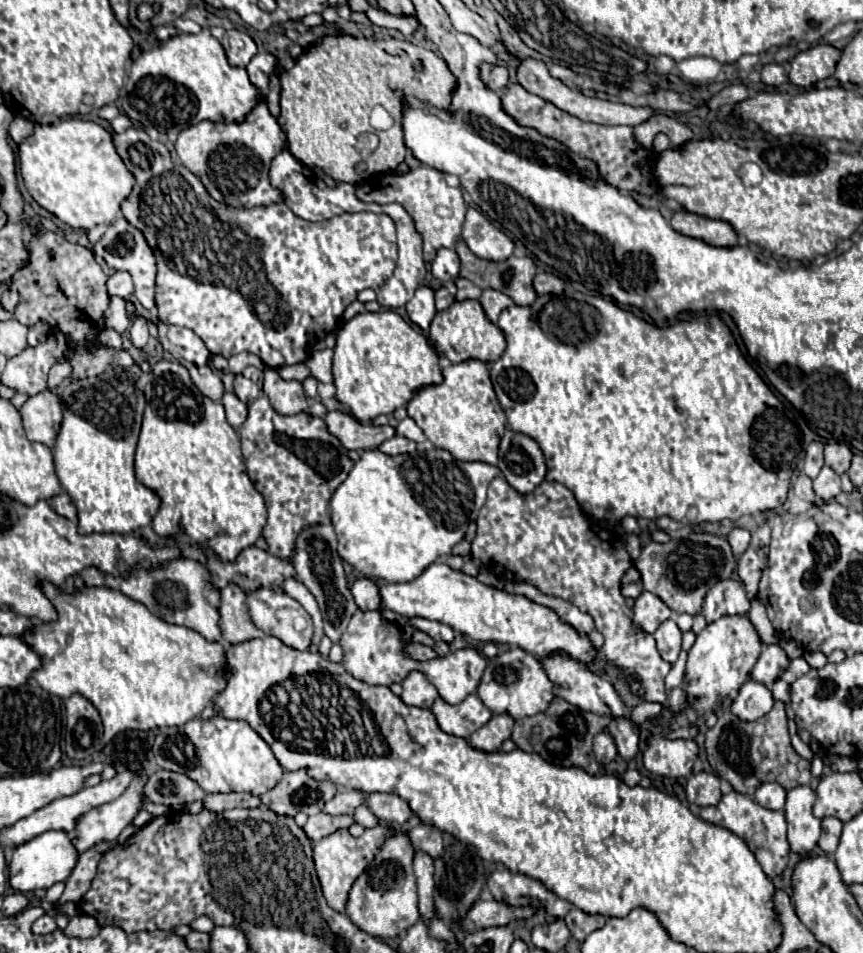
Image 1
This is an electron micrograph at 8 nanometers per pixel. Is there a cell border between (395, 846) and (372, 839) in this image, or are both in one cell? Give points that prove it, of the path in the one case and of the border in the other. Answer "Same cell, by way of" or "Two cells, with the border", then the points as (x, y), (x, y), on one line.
Two cells, with the border (345, 912), (348, 893), (354, 881), (362, 875), (366, 867), (376, 858), (381, 846), (390, 837), (400, 833)

